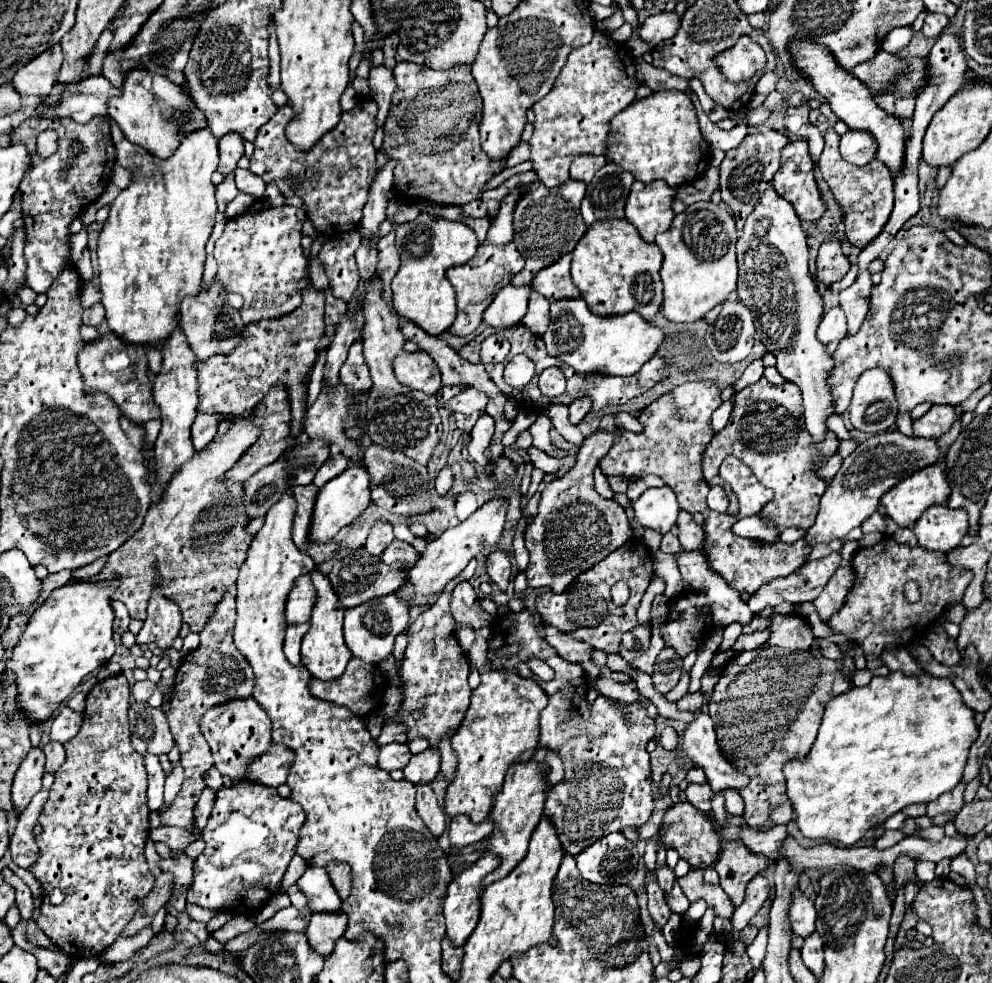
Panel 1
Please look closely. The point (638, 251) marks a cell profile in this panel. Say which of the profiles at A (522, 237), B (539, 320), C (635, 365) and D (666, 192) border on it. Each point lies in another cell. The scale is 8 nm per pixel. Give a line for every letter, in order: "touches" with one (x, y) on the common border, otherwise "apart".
A: touches (579, 240)
B: apart
C: touches (613, 315)
D: touches (637, 231)

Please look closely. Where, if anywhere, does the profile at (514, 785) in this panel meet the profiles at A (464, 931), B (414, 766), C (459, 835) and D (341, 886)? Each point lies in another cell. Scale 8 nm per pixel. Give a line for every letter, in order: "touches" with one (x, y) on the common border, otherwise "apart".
A: touches (496, 868)
B: apart
C: touches (492, 828)
D: apart

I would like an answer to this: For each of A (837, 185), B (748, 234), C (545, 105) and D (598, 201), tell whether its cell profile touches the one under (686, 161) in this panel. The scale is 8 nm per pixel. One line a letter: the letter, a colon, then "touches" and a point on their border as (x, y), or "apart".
A: apart
B: apart
C: touches (610, 126)
D: touches (623, 168)

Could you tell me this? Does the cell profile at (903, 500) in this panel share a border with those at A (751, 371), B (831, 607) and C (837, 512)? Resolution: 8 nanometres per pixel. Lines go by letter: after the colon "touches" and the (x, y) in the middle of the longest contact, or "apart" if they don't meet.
A: apart
B: apart
C: touches (903, 479)

